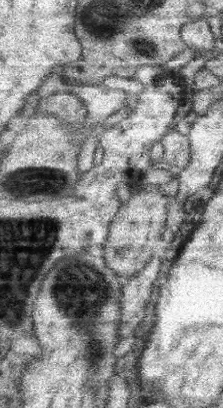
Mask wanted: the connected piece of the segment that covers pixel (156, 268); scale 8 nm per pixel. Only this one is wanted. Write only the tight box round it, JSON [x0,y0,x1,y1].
[121,252,164,338]

